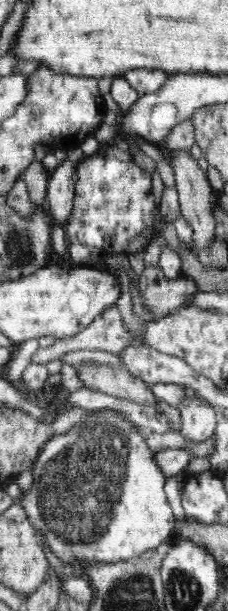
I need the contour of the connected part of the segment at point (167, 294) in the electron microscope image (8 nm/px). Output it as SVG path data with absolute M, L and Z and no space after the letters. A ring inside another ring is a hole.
M146 265L141 274L139 291L143 295L145 306L149 307L149 313L158 318L186 307L188 299L199 291L195 281L188 276L166 279L161 275L158 265Z

